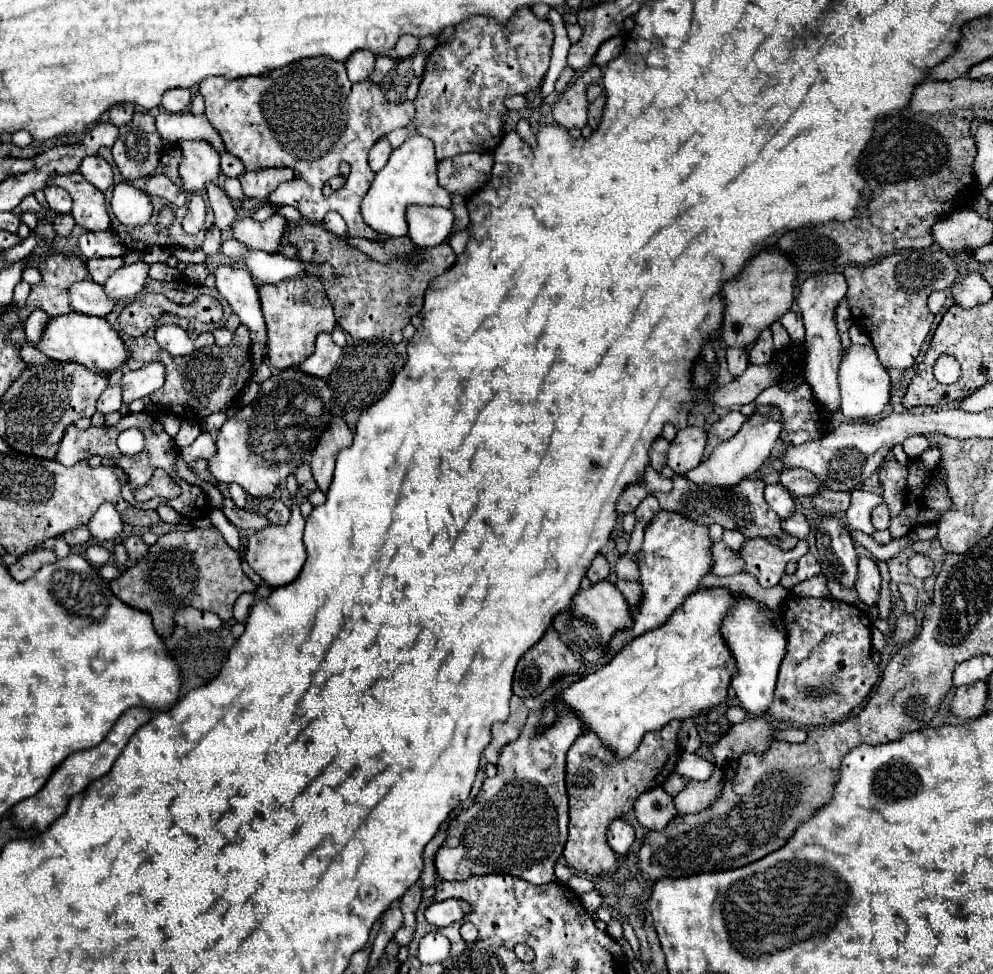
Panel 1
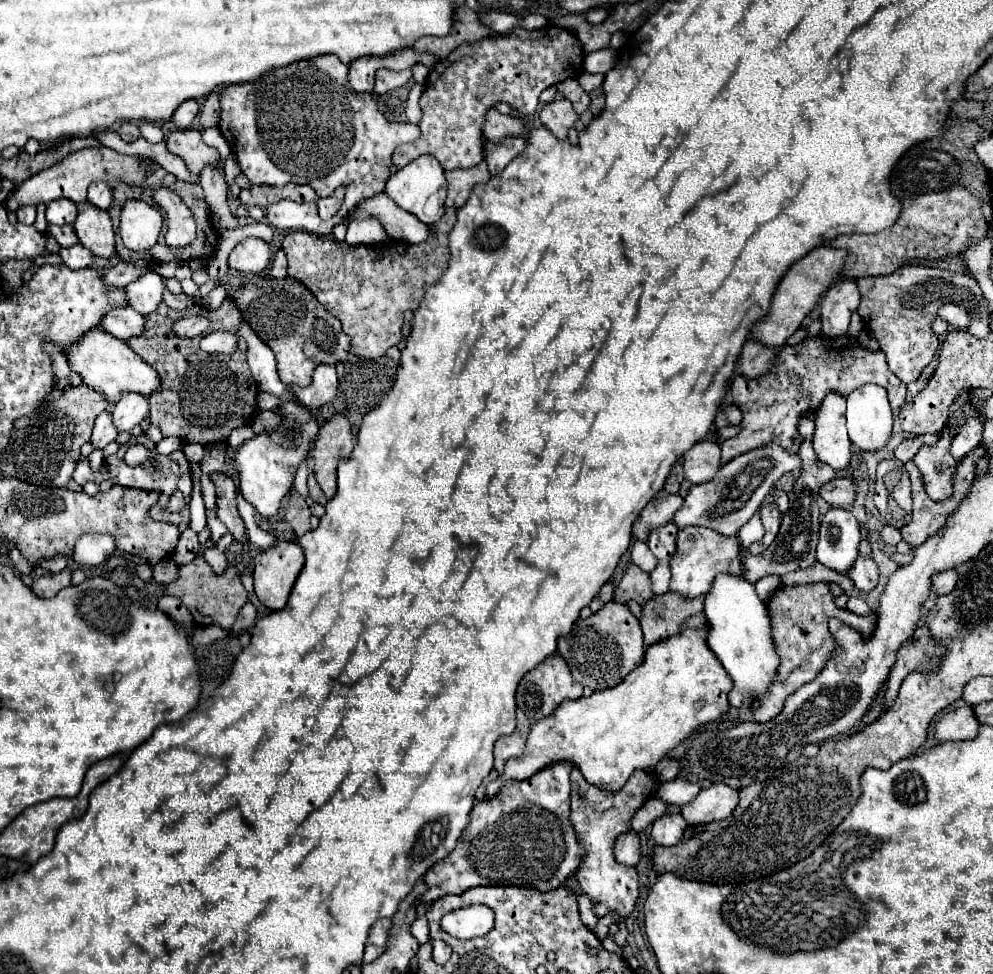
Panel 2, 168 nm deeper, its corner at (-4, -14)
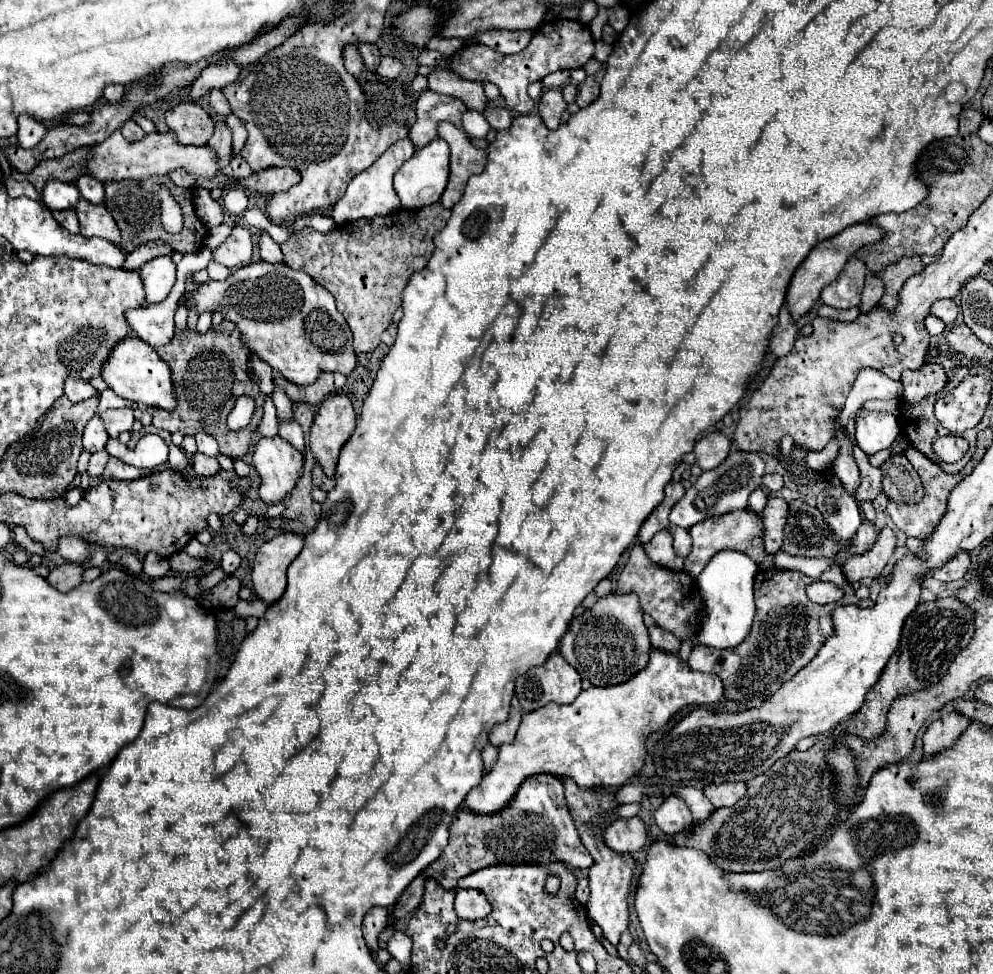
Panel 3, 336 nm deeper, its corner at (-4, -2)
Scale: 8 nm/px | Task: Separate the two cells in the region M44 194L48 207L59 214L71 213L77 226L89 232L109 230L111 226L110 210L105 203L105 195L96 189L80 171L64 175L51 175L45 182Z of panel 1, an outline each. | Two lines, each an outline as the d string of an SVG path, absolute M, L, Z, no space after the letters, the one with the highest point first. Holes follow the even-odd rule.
M80 171L64 175L51 175L45 187L57 186L66 190L73 200L71 216L77 226L89 232L109 230L110 210L105 203L105 195L96 189Z
M48 186L44 188L45 199L48 207L59 214L71 213L73 200L66 190L57 186Z

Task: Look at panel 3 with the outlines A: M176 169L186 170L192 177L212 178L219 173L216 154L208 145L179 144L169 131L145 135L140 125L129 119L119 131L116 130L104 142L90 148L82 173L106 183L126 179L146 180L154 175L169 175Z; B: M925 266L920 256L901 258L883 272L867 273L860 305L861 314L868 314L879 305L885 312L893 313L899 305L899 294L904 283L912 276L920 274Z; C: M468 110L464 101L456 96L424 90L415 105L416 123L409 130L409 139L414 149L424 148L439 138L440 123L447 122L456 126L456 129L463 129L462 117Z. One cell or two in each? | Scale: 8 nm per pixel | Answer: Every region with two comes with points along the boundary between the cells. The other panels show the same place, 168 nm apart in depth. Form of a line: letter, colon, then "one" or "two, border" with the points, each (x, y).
A: two, border (119, 130), (130, 141), (136, 141), (144, 136)
B: two, border (875, 274), (882, 281), (882, 295), (879, 298), (879, 304)
C: one

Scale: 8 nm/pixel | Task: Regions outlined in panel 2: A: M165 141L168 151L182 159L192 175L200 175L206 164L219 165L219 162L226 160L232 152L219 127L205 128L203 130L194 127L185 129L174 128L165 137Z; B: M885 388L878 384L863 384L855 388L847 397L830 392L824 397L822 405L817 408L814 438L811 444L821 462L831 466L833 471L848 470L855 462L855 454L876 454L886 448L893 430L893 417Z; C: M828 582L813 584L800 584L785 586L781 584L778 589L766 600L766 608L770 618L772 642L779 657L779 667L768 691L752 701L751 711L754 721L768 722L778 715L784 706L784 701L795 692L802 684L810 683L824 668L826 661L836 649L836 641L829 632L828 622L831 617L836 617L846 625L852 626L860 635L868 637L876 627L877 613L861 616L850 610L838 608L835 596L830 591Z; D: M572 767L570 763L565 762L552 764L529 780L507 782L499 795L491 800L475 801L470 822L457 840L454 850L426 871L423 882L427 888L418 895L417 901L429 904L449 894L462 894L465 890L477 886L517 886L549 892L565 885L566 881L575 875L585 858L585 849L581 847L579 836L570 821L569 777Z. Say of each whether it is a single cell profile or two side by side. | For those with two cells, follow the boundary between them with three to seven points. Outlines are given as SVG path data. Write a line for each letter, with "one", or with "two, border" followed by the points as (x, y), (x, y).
A: two, border (202, 130), (200, 132), (202, 139), (216, 149), (221, 160)
B: two, border (847, 397), (844, 414), (846, 431), (854, 450)
C: one
D: one

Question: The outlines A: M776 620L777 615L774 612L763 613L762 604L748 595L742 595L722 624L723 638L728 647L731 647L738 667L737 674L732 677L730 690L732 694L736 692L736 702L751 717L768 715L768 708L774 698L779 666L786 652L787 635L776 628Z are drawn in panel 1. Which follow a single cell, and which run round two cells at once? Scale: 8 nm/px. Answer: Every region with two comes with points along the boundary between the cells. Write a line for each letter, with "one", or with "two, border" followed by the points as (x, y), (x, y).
A: one

